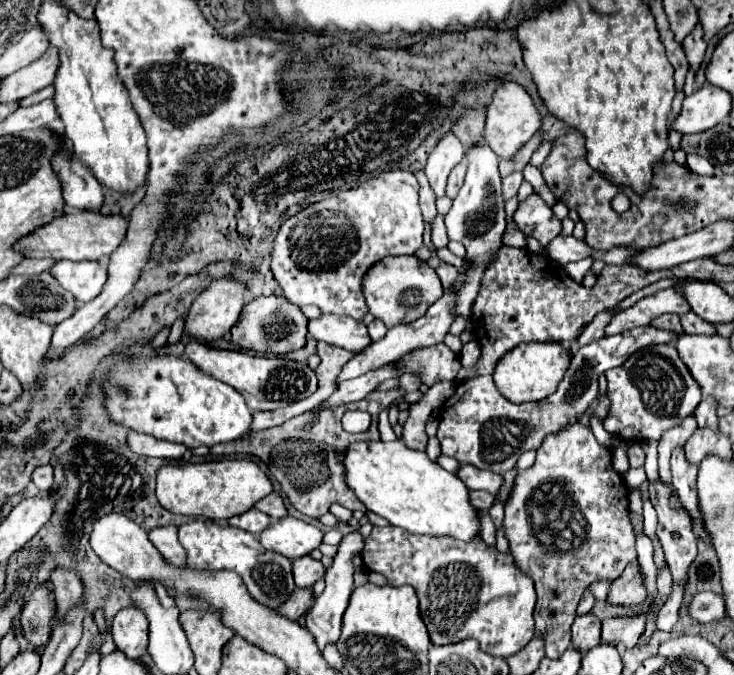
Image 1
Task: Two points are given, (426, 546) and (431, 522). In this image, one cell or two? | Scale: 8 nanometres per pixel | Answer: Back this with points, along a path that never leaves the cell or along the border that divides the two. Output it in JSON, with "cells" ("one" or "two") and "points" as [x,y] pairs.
{"cells":"two","points":[[391,525],[401,527],[401,530],[418,535],[438,536],[439,538],[452,538],[457,540],[457,542],[468,542]]}

